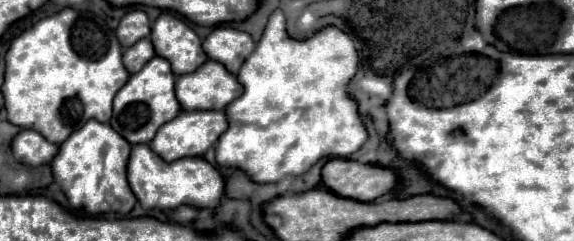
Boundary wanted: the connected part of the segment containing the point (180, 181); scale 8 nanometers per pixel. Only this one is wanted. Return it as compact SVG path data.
M133 145L133 153L129 153L129 187L145 209L157 207L171 211L179 205L215 207L223 197L225 183L221 173L199 157L187 157L167 163L157 153L153 153L149 145Z

